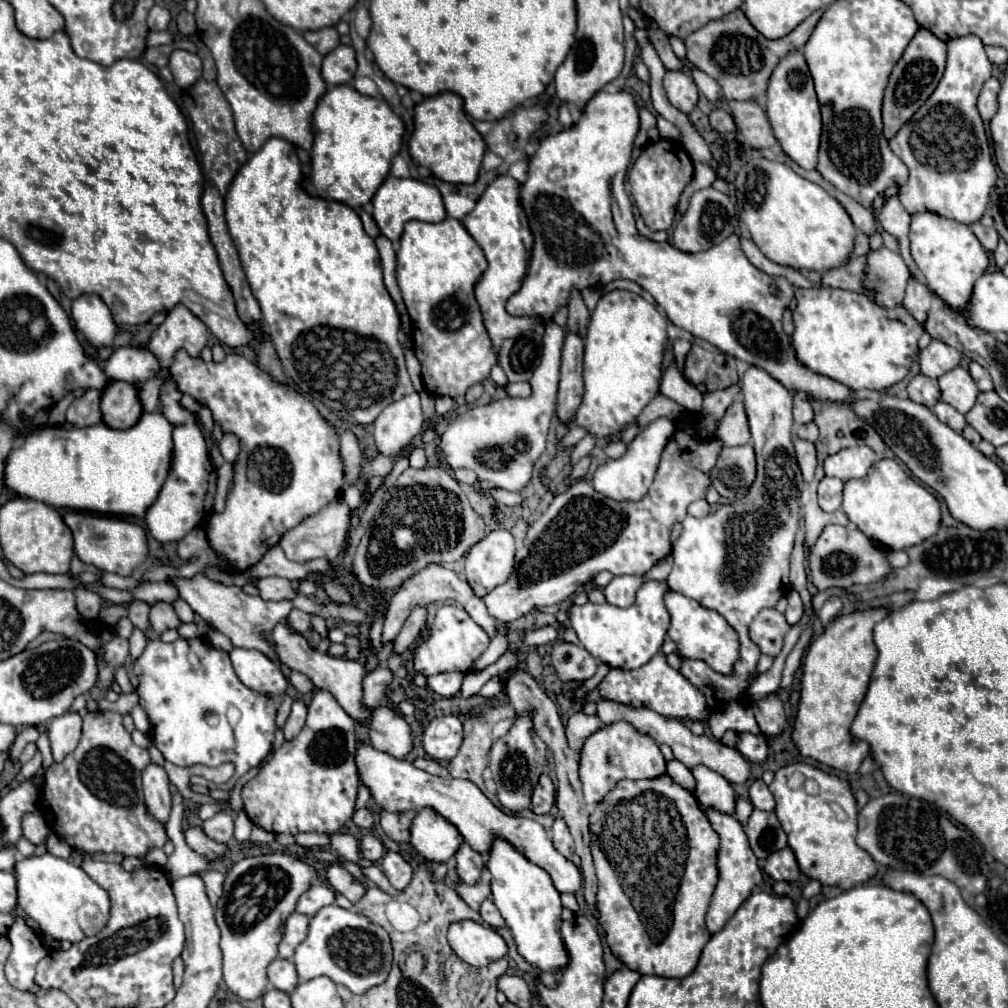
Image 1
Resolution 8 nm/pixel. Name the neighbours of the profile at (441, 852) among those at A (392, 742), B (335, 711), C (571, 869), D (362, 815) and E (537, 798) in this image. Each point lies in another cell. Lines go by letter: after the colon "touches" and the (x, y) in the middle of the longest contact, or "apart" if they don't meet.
A: apart
B: apart
C: touches (444, 818)
D: apart
E: apart

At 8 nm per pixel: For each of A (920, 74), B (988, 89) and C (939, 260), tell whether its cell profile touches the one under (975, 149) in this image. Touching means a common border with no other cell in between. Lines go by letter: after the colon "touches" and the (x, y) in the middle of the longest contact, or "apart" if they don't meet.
A: touches (930, 95)
B: touches (977, 100)
C: touches (942, 217)

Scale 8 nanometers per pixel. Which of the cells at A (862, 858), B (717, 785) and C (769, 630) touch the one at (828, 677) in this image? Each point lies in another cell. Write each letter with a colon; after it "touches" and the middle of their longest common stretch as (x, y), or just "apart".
A: touches (810, 761)
B: apart
C: apart

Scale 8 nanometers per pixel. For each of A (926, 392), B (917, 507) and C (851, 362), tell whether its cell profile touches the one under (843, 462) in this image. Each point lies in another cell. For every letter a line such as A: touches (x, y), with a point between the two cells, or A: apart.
A: apart
B: touches (863, 476)
C: apart

